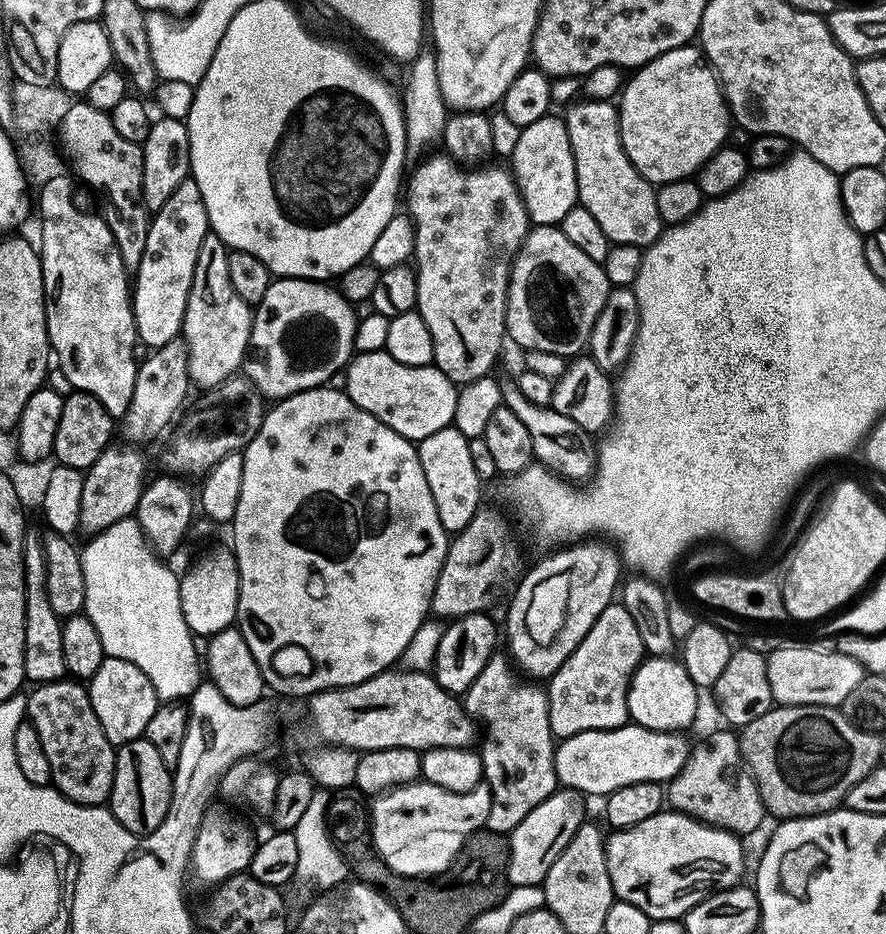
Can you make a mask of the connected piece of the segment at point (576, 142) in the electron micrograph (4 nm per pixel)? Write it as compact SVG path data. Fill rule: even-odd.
M581 100L581 104L573 103L563 117L577 174L579 207L590 210L598 226L602 226L602 234L606 234L613 245L629 244L643 250L654 243L662 231L656 188L638 174L622 146L617 105L612 100Z

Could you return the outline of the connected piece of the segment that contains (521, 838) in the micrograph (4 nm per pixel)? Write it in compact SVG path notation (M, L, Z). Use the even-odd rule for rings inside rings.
M557 787L546 802L538 802L522 822L510 833L508 841L508 882L512 886L543 885L550 866L566 850L570 838L578 830L580 824L585 823L584 816L585 797L572 788Z

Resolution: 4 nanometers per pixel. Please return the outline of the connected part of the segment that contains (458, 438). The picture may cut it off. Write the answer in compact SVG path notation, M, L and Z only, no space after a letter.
M449 426L438 430L438 434L430 434L430 438L419 441L416 450L422 462L422 474L426 474L426 483L430 485L430 494L434 494L434 506L438 506L438 518L449 534L461 532L482 507L482 482L470 459L468 441L469 437L462 435L455 426Z

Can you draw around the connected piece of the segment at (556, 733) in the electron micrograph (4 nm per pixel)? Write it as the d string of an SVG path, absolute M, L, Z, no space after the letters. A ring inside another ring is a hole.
M620 602L608 604L606 610L598 614L594 626L590 626L590 634L586 634L586 638L578 642L570 658L566 658L566 662L562 662L560 669L547 681L548 713L553 737L573 736L586 730L621 728L629 723L628 683L645 656L642 638L638 635L638 626L634 626L634 618L630 618L630 610L626 610Z

